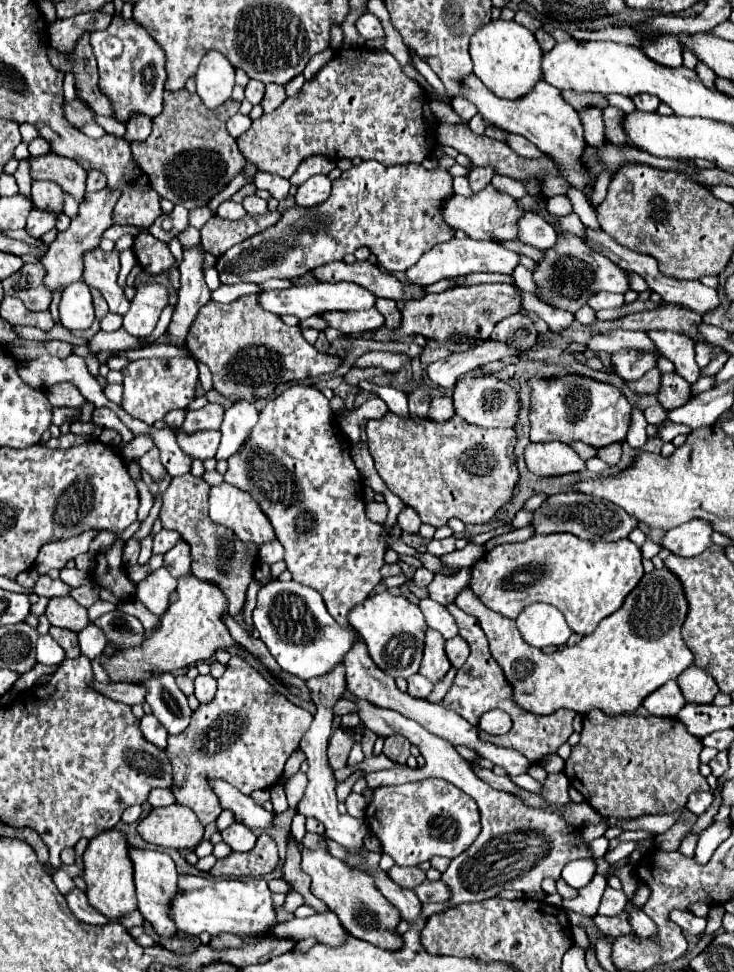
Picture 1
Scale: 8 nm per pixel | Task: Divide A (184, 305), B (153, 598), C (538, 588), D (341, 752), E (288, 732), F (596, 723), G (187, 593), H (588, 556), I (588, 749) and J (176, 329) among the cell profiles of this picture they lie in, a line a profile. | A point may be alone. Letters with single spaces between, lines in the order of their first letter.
A J
B
C H
D
E
F I
G

